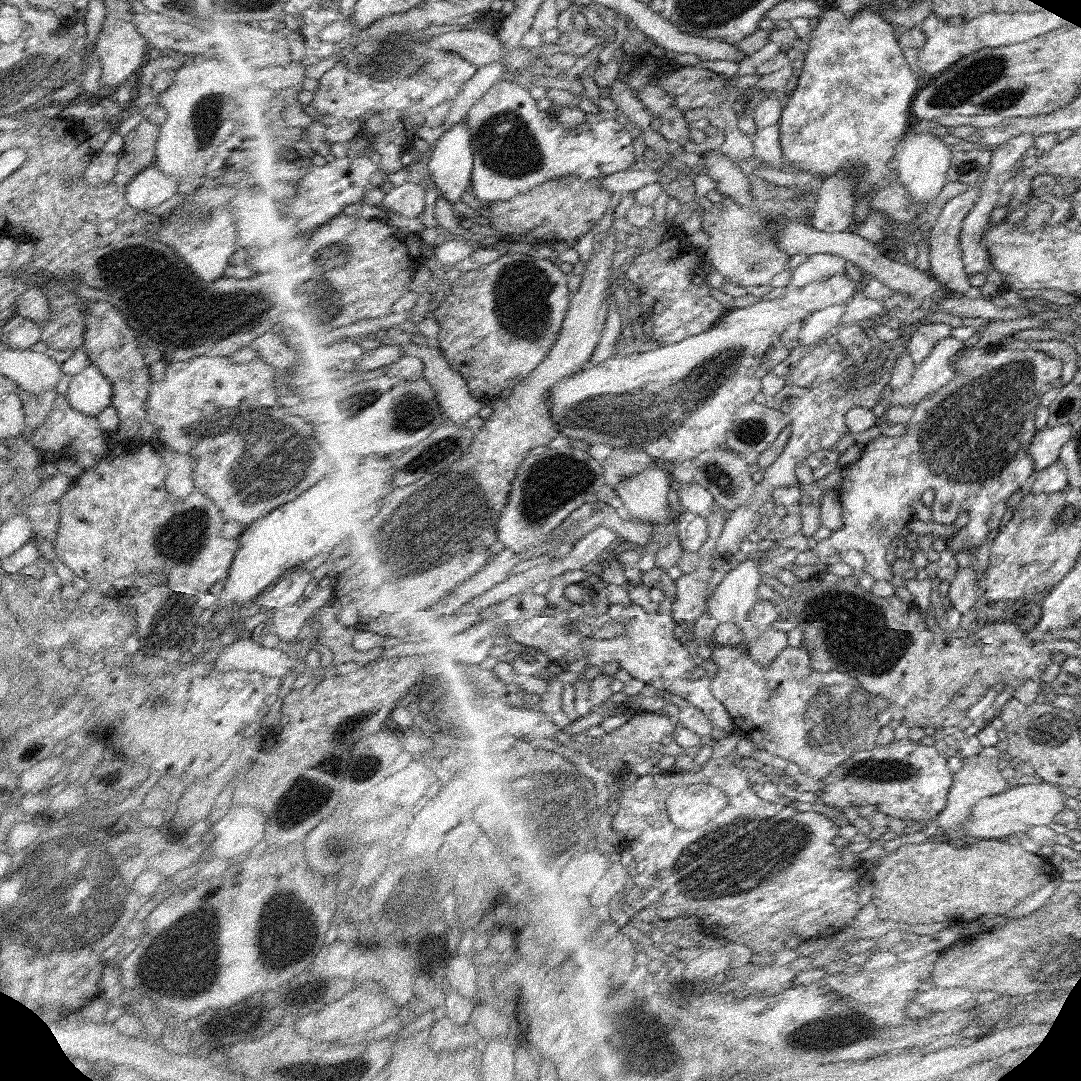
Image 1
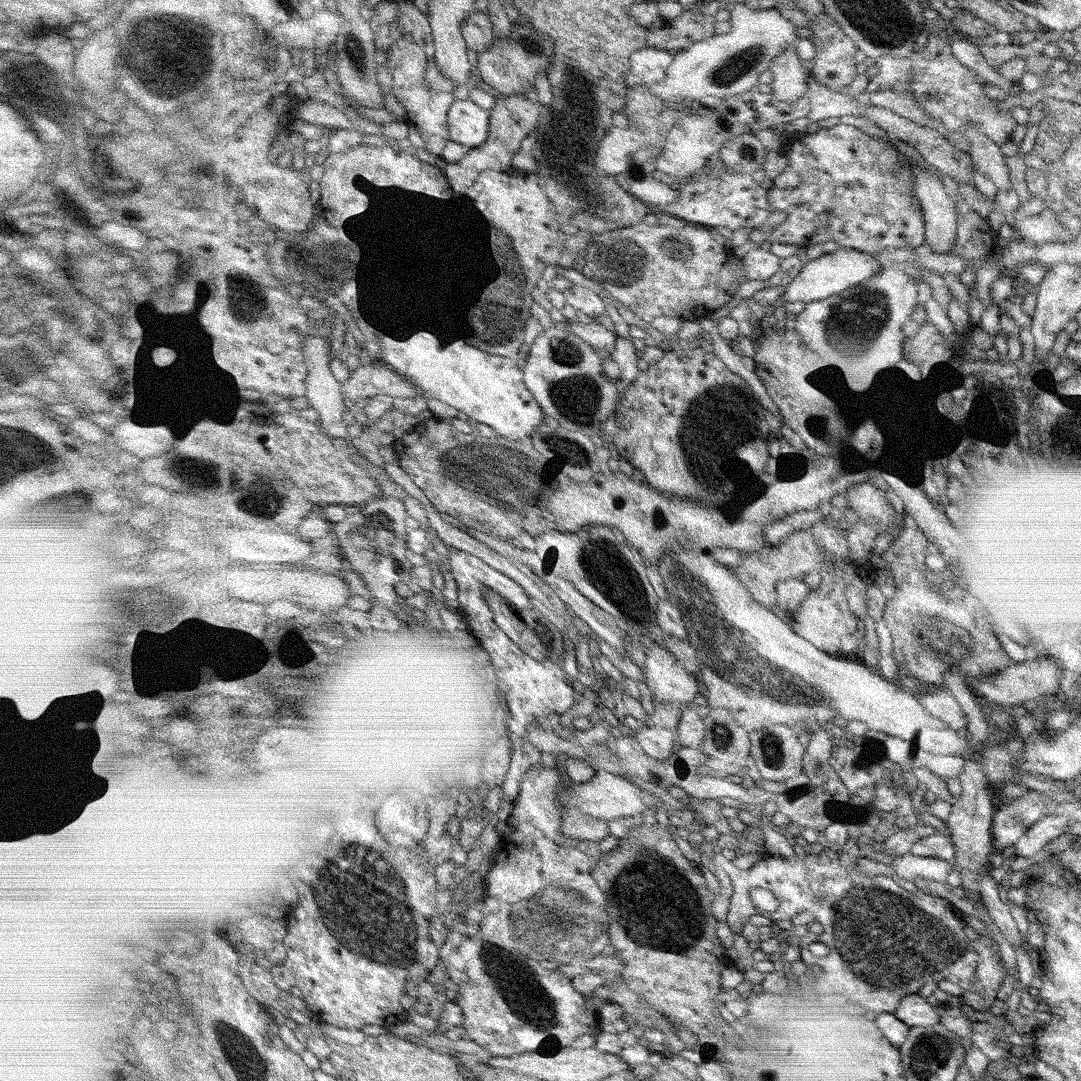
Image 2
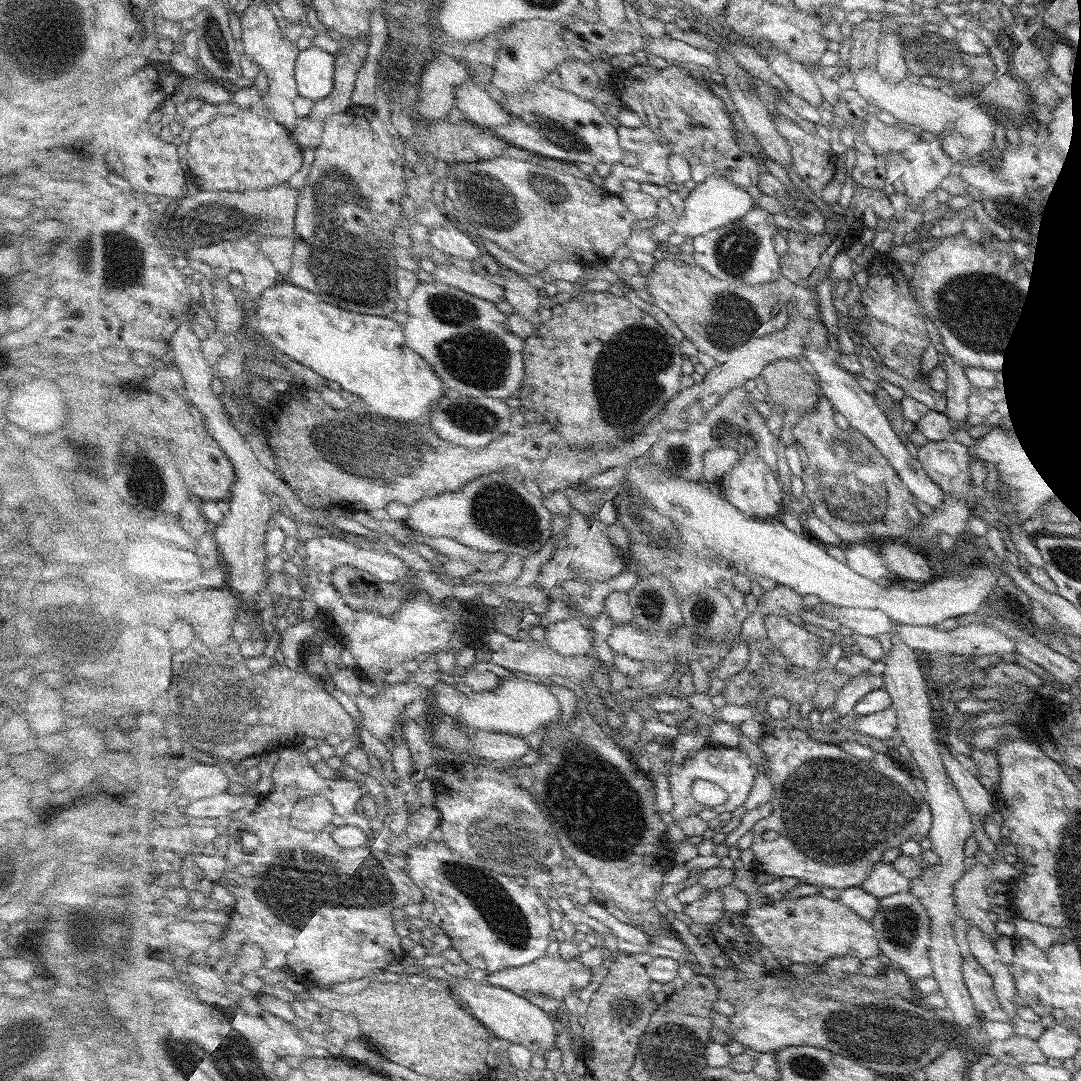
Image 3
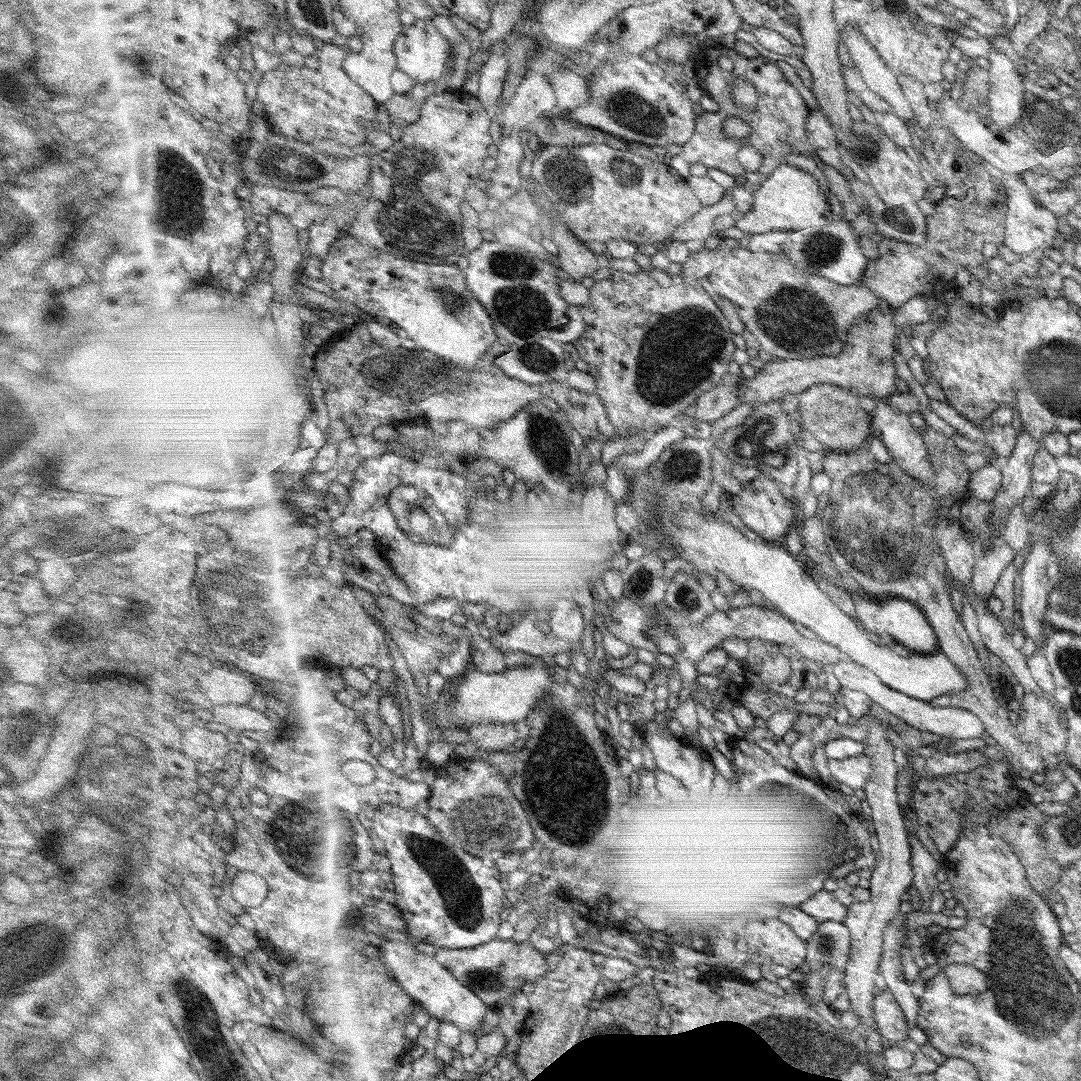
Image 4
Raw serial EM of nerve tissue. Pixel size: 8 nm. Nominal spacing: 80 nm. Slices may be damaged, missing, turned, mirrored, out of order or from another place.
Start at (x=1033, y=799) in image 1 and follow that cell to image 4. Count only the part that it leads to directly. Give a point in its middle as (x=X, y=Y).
(x=440, y=994)

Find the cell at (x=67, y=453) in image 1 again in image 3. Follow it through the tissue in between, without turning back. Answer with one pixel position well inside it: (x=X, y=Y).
(x=263, y=39)

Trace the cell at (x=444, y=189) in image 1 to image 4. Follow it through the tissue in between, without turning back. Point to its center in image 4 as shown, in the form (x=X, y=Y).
(x=792, y=201)

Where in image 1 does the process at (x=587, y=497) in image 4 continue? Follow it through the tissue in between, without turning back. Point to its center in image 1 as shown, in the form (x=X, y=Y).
(x=644, y=496)

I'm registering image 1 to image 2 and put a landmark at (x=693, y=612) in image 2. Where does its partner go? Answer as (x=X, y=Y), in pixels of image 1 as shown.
(x=606, y=424)

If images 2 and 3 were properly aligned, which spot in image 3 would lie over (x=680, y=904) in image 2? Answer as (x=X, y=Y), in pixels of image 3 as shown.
(x=624, y=811)

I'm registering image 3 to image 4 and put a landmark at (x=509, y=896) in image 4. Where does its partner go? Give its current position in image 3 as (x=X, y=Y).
(x=550, y=910)

